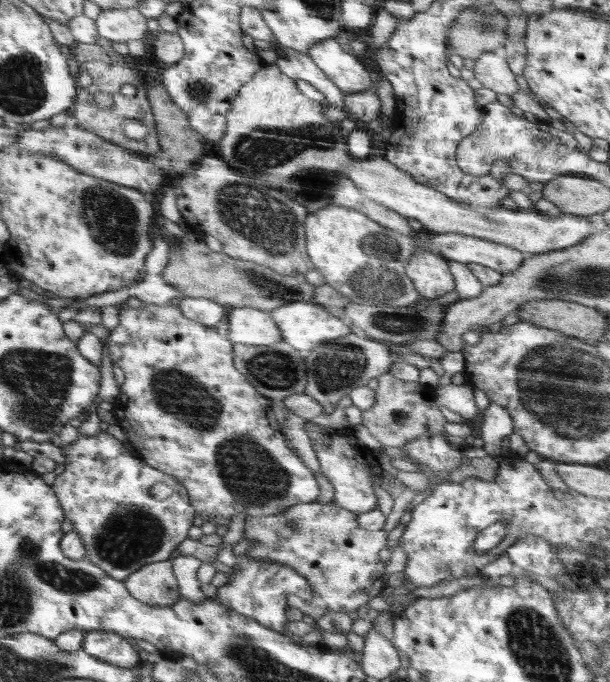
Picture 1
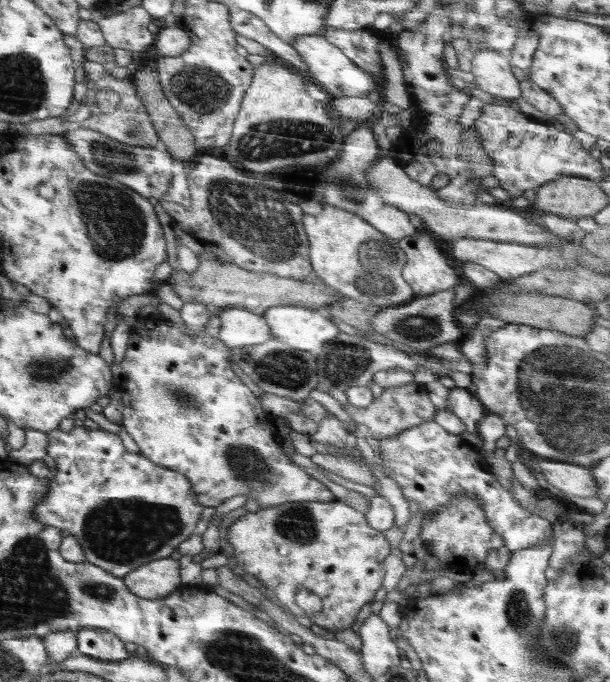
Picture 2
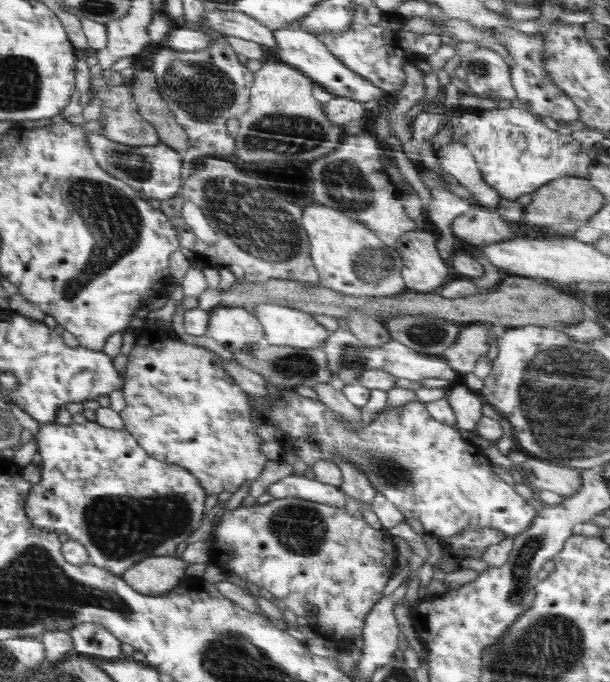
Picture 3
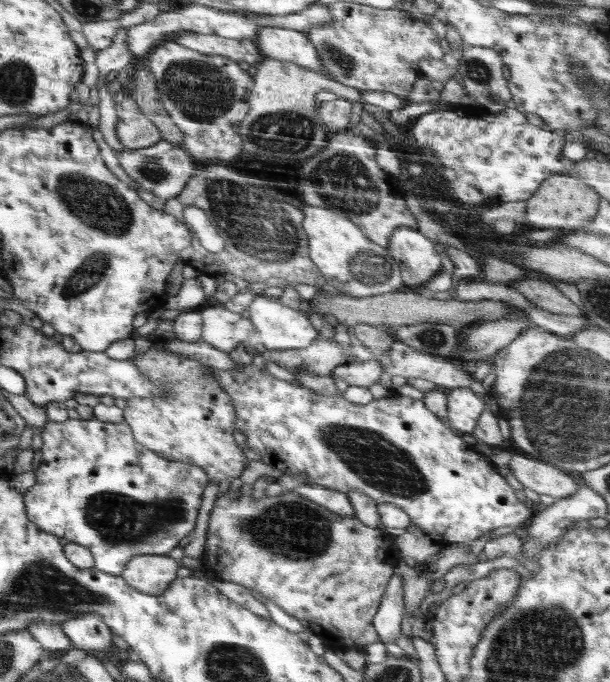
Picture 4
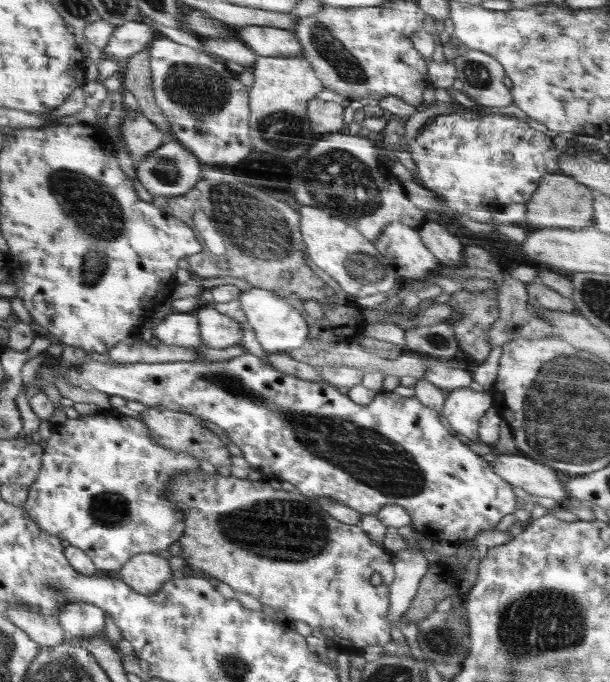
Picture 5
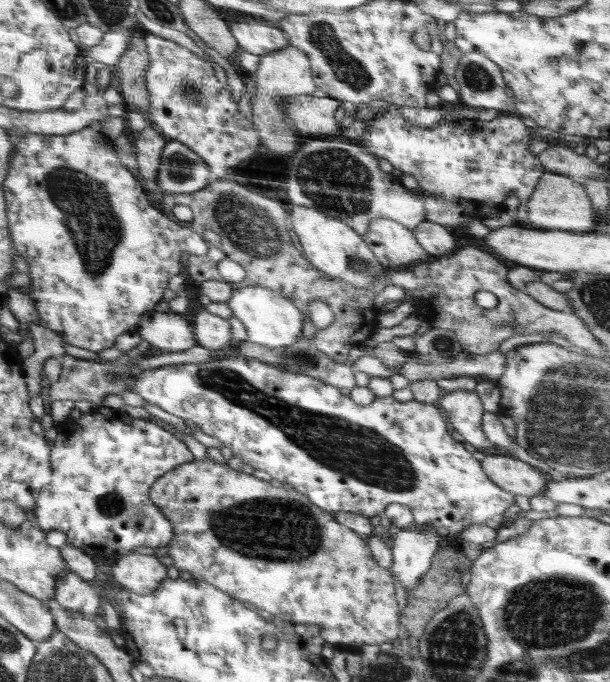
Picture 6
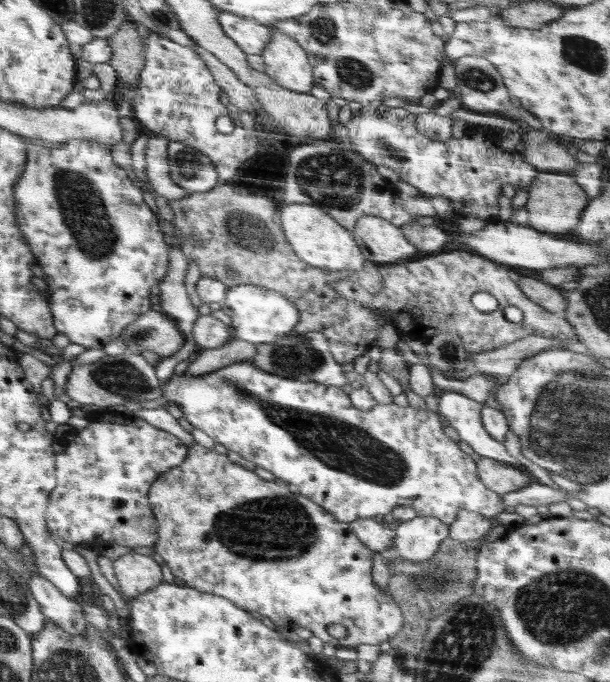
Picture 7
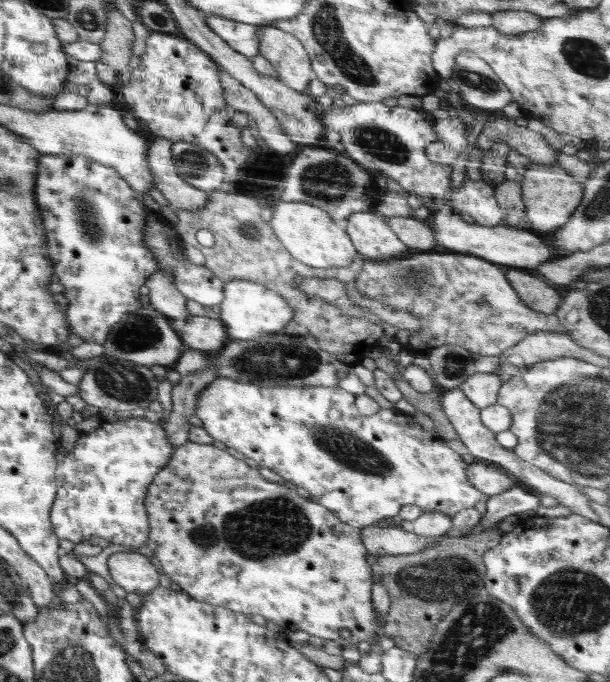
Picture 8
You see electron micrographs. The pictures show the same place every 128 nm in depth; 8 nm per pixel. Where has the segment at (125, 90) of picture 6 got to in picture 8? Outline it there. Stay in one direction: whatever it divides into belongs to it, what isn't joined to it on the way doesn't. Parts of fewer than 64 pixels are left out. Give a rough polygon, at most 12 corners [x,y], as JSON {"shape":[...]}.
{"shape":[[114,7],[106,18],[99,61],[117,72],[128,66],[133,25]]}

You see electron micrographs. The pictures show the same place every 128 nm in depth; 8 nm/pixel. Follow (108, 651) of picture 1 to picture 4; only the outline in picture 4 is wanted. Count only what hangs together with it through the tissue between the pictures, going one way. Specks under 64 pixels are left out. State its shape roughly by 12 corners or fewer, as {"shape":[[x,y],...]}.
{"shape":[[86,612],[60,625],[72,648],[92,653],[112,648],[100,615]]}

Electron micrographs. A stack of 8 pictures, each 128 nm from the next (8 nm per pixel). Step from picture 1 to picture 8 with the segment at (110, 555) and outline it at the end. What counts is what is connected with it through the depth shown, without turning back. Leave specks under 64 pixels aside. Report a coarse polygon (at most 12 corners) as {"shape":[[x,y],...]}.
{"shape":[[144,416],[80,433],[56,467],[54,534],[140,547],[173,457]]}

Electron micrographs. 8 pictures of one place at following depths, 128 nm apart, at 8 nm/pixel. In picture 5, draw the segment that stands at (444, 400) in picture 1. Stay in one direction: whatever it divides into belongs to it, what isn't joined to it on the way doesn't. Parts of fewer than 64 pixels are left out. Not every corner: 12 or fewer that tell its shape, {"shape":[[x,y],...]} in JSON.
{"shape":[[458,388],[442,419],[454,434],[478,442],[480,420],[493,408],[490,390]]}

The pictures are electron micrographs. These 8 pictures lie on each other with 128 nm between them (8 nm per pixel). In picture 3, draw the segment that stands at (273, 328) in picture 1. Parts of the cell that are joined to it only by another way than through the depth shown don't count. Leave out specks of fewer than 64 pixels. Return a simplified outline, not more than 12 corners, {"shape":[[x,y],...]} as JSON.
{"shape":[[216,306],[205,335],[231,353],[264,343],[250,308]]}

